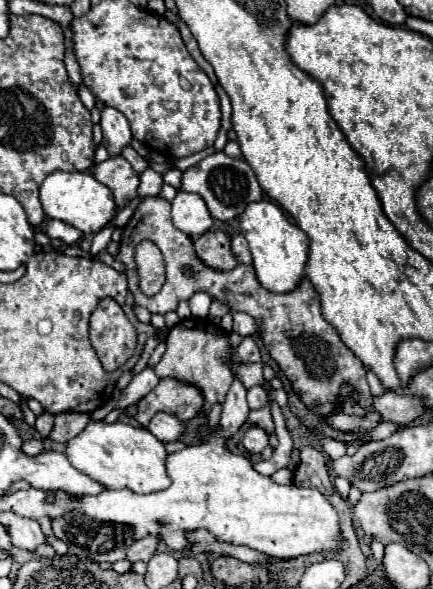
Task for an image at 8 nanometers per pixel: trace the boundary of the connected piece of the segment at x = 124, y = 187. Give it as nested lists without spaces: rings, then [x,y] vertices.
[[[109,156],[105,162],[95,164],[93,176],[111,188],[117,206],[123,208],[129,204],[129,200],[137,194],[137,186],[139,186],[139,176],[133,170],[133,166],[121,158],[121,156]]]

